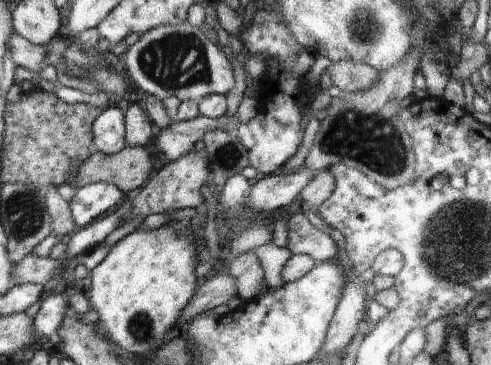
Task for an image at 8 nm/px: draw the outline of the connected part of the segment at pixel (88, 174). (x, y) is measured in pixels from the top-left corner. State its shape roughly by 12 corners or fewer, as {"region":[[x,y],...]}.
{"region":[[143,146],[114,154],[92,151],[78,171],[78,187],[113,184],[139,189],[151,173]]}

